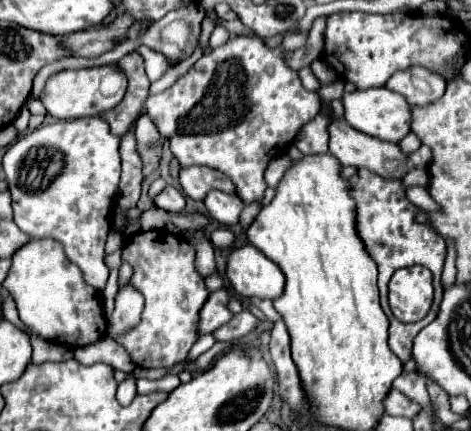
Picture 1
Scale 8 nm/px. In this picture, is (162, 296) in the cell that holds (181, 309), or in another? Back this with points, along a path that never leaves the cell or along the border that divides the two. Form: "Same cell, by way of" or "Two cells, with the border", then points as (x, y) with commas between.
Same cell, by way of (170, 307)

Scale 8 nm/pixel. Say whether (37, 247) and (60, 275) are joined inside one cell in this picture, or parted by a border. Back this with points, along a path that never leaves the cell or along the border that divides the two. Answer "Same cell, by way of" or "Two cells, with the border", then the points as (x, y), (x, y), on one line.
Same cell, by way of (43, 263)

